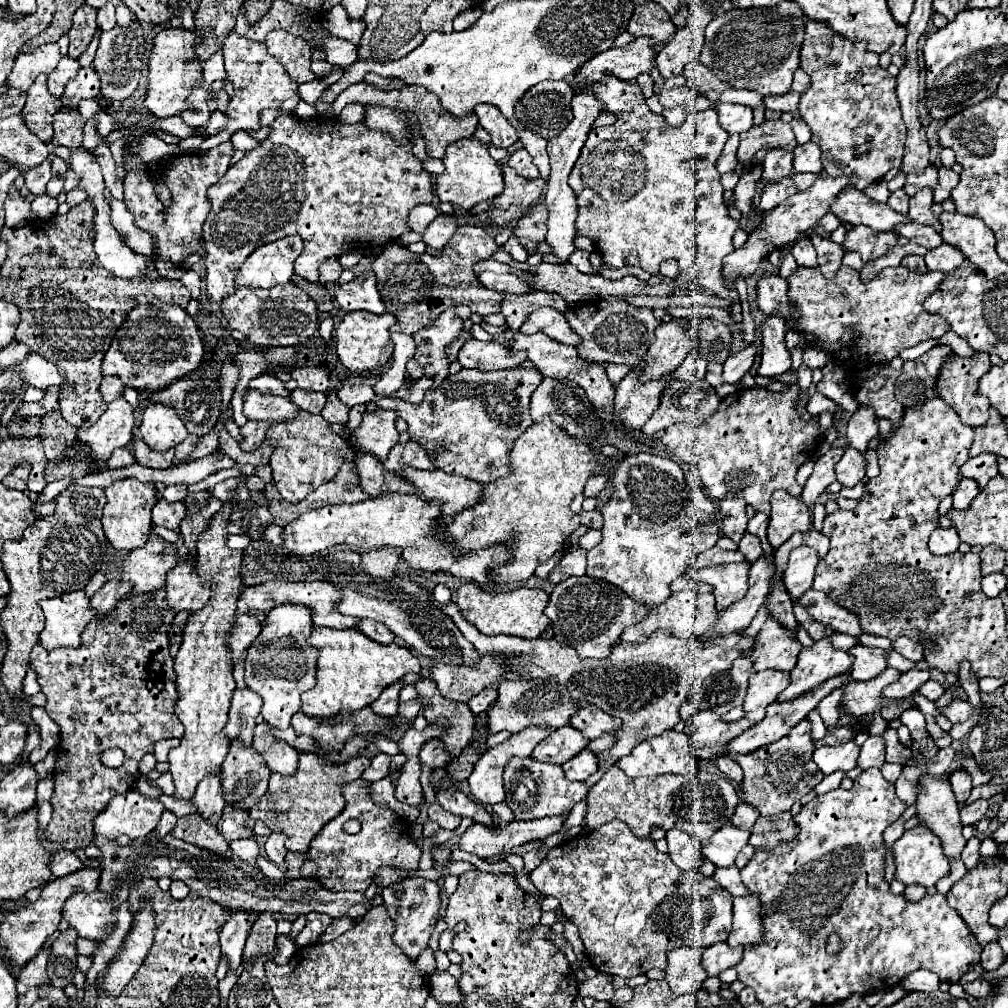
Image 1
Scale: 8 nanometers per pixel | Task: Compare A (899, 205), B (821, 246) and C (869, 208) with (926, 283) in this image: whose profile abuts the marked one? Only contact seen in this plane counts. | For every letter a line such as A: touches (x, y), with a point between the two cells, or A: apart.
A: apart
B: touches (824, 275)
C: apart

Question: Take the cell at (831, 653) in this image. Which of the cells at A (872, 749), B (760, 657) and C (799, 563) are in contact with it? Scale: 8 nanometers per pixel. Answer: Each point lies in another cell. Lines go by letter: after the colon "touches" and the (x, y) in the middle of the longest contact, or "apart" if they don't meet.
A: apart
B: touches (797, 660)
C: apart

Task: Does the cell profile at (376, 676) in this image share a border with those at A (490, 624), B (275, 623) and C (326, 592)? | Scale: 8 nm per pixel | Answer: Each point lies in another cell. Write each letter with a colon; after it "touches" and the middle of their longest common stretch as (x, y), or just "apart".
A: apart
B: touches (315, 667)
C: touches (335, 628)

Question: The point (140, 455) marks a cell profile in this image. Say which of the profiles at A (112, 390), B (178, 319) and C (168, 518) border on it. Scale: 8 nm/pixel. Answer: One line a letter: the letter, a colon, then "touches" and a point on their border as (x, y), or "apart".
A: apart
B: apart
C: apart

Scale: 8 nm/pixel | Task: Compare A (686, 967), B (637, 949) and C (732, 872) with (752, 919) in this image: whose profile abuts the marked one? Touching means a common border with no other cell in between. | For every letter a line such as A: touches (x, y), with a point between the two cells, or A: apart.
A: apart
B: touches (731, 919)
C: touches (741, 896)

